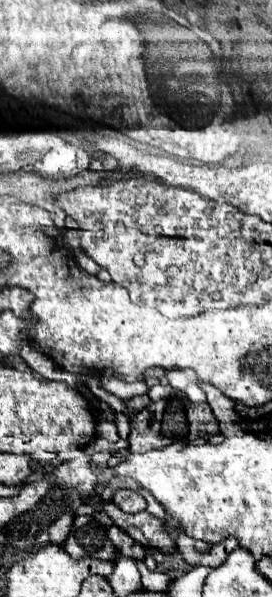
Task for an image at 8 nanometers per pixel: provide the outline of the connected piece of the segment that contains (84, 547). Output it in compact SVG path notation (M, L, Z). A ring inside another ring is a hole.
M85 515L75 519L71 535L63 543L63 549L73 559L81 559L83 555L93 555L95 559L115 563L117 555L119 555L117 549L113 547L113 543L107 539L107 529Z

